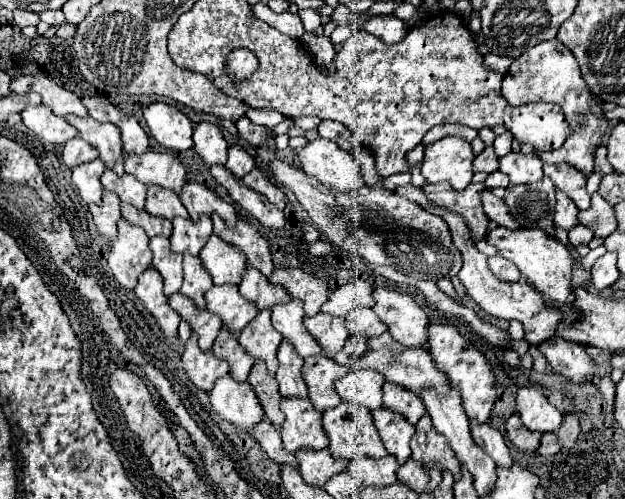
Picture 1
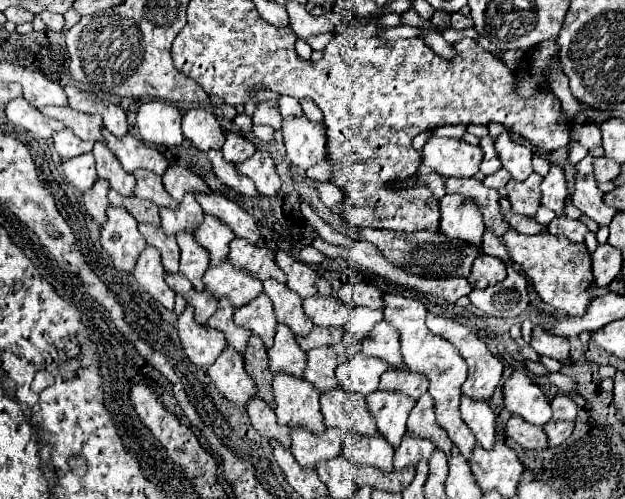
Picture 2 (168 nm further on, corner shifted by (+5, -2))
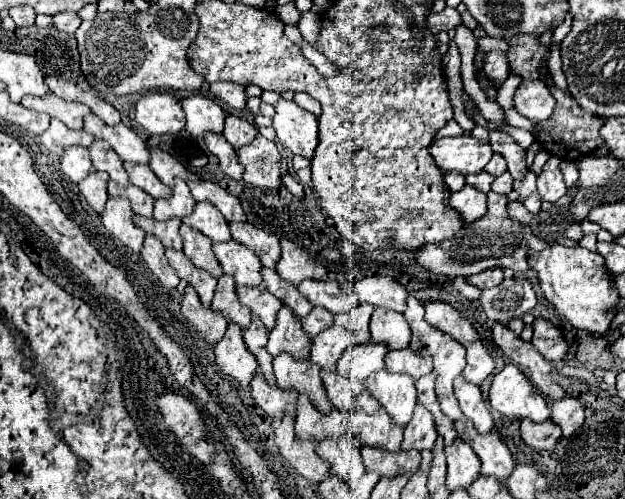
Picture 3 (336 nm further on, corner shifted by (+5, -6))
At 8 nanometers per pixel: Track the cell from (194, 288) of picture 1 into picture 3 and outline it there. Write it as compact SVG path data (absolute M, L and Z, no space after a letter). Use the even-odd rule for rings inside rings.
M181 226L181 236L183 236L183 250L191 258L191 262L203 270L209 270L215 278L221 276L221 264L217 262L217 256L211 250L209 238L201 234L199 230L193 230L191 226Z

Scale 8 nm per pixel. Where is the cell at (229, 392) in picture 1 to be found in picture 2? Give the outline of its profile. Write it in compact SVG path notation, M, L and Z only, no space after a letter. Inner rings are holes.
M225 348L217 362L207 370L215 390L237 406L247 406L249 398L255 398L255 382L243 368L243 358L233 348Z

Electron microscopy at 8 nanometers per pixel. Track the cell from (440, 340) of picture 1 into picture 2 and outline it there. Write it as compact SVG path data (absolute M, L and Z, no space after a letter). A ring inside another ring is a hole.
M427 314L427 328L433 332L433 334L439 334L441 338L449 340L461 354L461 358L467 362L469 366L469 374L467 374L467 380L463 384L463 394L473 398L473 400L489 400L497 388L497 384L501 382L501 372L503 372L503 364L487 350L487 346L467 328L467 326L461 326L457 322L451 322L443 316L437 316L437 314Z

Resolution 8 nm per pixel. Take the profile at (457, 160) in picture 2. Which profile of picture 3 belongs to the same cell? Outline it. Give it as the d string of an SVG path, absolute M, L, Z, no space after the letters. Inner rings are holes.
M469 134L455 138L439 138L429 146L429 152L437 166L443 172L461 172L465 176L479 174L493 156L493 150L487 142L477 140Z

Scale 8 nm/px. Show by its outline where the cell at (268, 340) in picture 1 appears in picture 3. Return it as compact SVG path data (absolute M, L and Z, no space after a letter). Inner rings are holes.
M263 284L257 288L241 286L237 290L237 294L239 294L241 304L245 304L253 316L259 316L267 330L271 330L275 326L275 316L281 308L281 300L275 298L273 294L269 294L269 290Z

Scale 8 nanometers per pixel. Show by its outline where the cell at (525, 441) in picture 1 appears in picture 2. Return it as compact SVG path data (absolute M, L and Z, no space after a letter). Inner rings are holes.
M517 416L509 418L505 434L527 450L543 450L547 446L547 436L545 436L543 428L533 426L533 424L529 424L529 422L525 422L523 418L517 418Z

